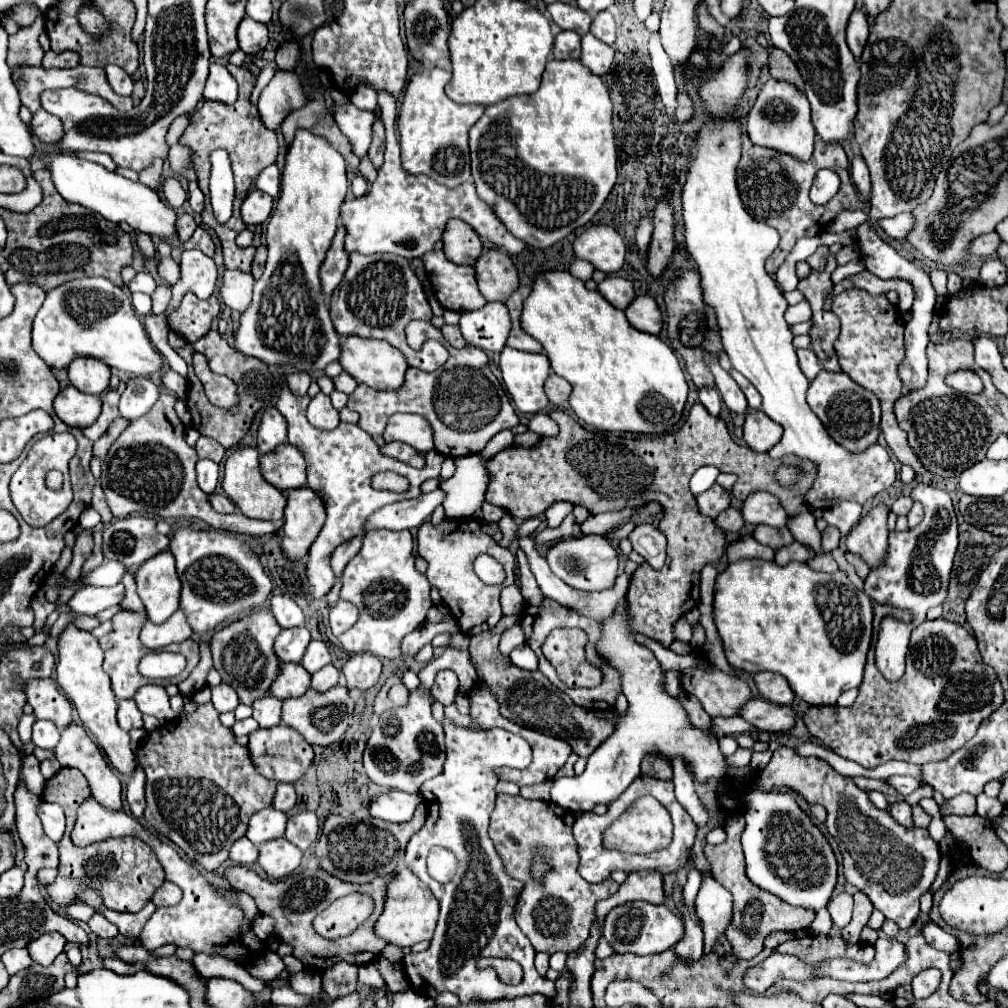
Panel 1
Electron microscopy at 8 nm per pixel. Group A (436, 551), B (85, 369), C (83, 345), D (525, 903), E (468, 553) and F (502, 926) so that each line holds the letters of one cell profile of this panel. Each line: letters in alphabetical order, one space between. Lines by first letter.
A E
B
C
D
F

